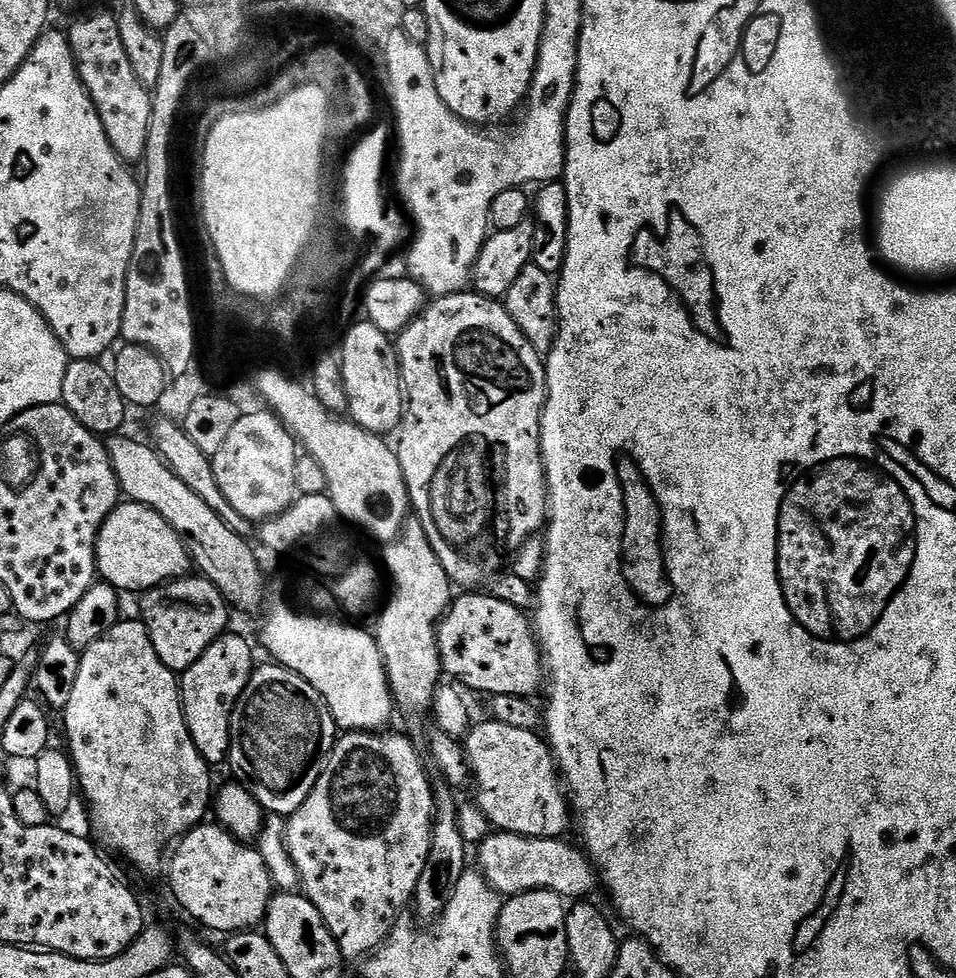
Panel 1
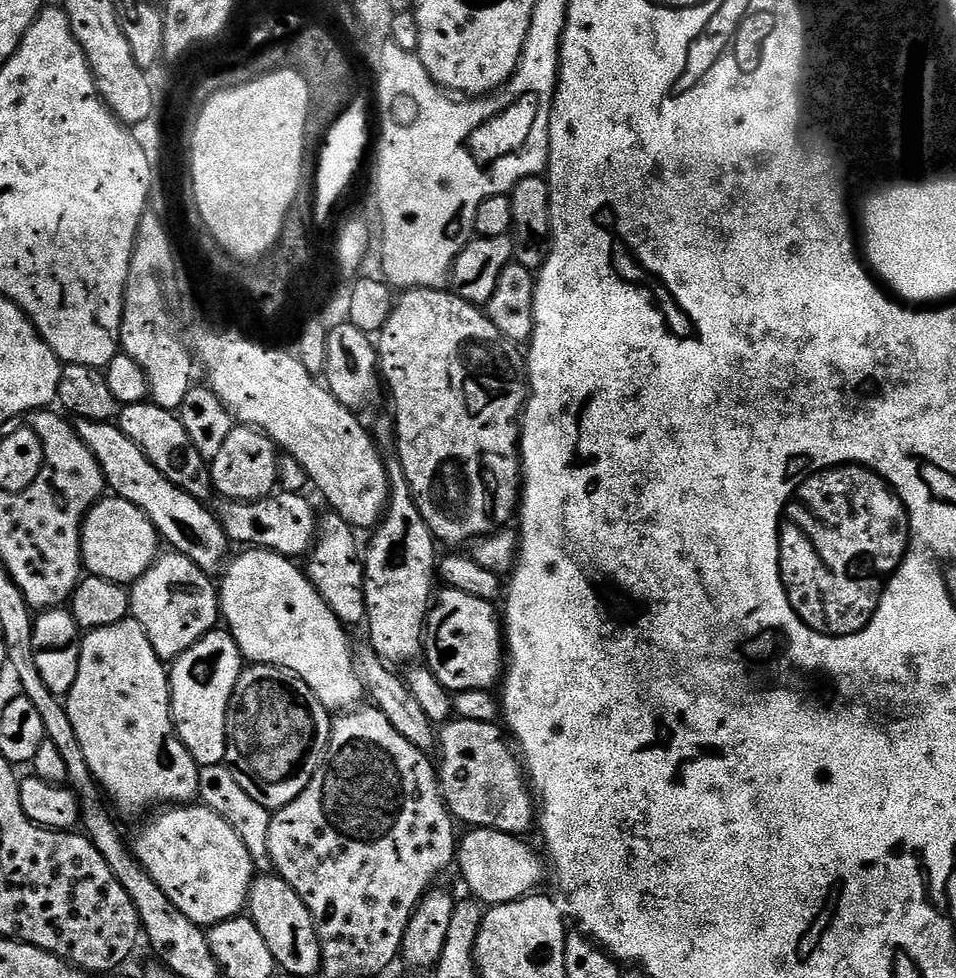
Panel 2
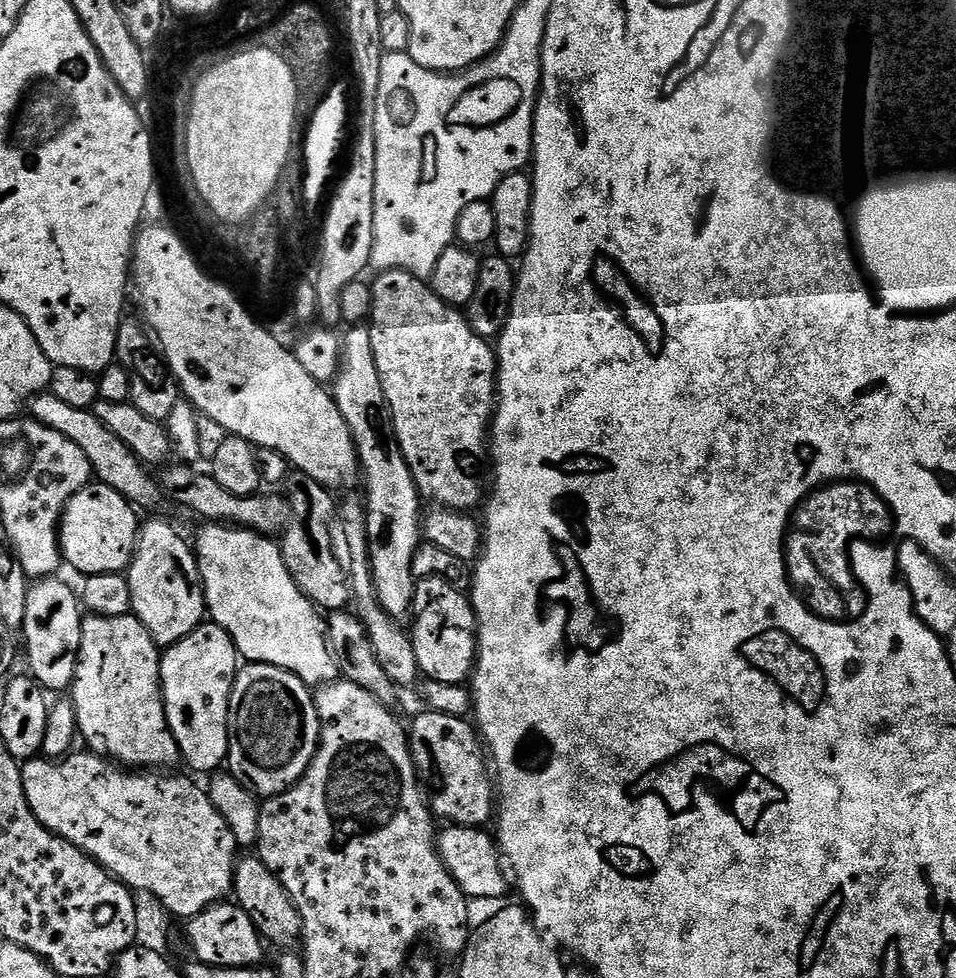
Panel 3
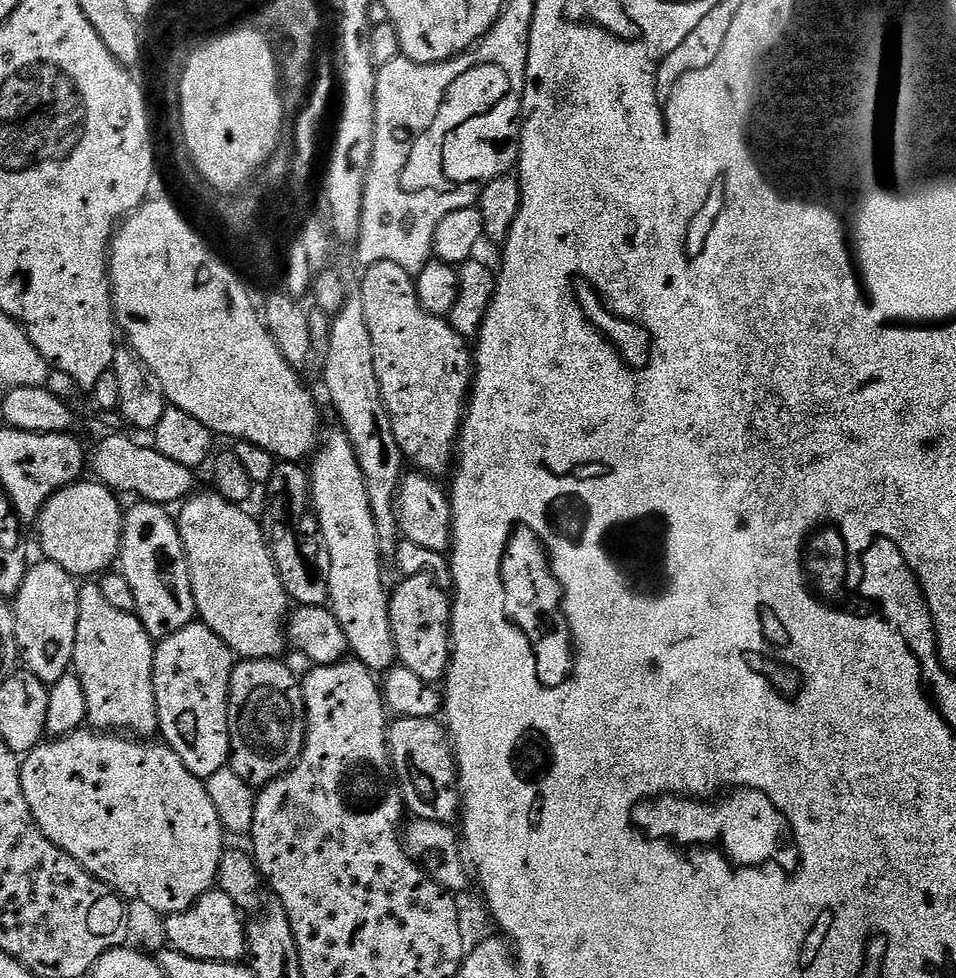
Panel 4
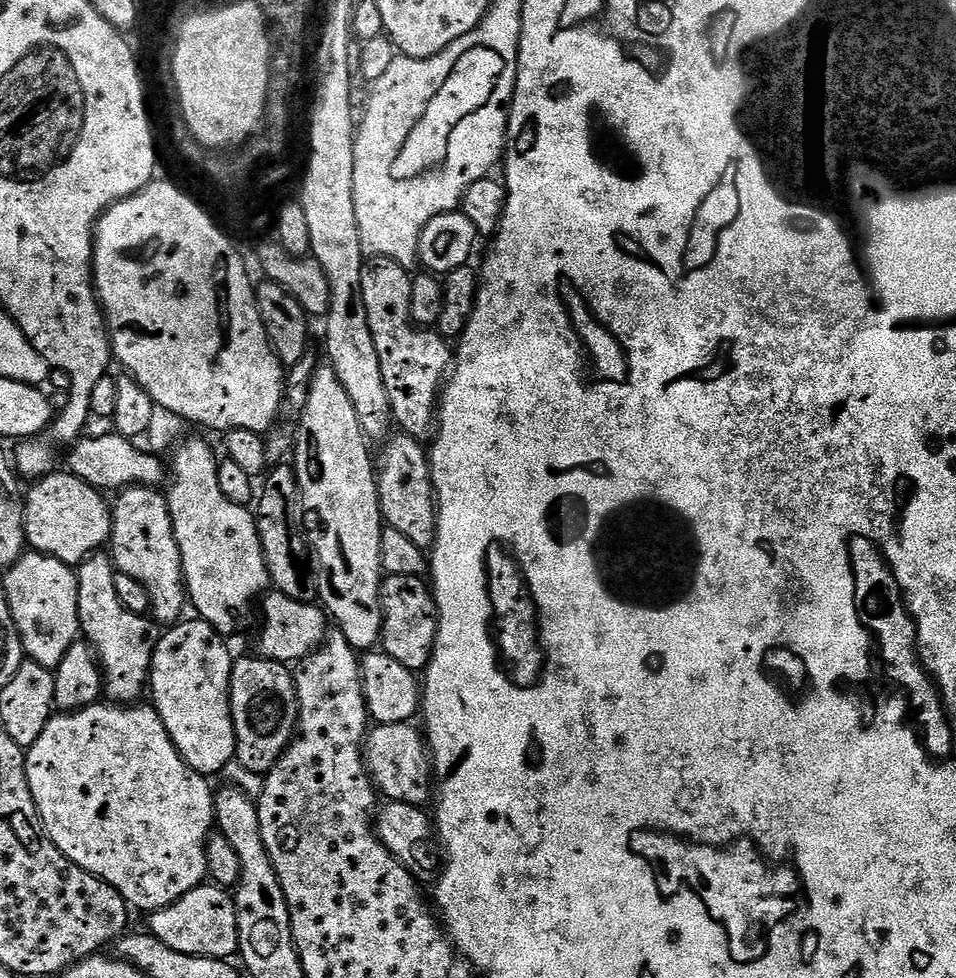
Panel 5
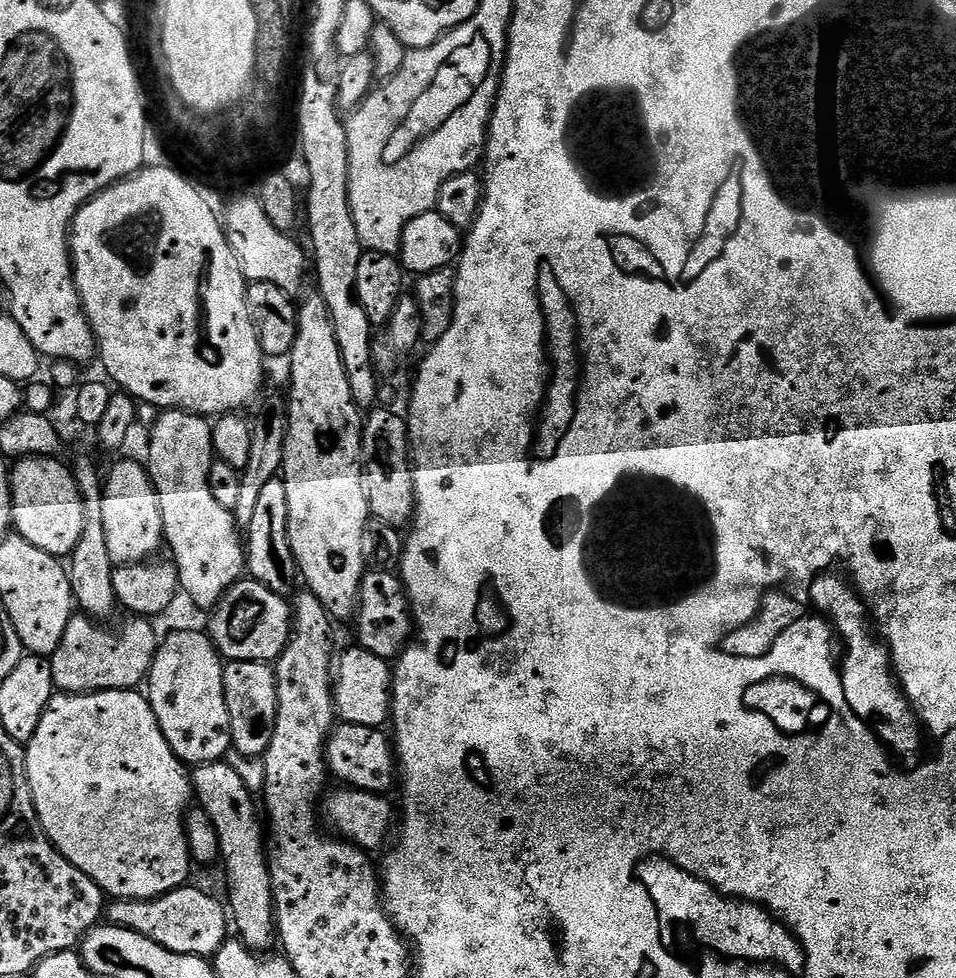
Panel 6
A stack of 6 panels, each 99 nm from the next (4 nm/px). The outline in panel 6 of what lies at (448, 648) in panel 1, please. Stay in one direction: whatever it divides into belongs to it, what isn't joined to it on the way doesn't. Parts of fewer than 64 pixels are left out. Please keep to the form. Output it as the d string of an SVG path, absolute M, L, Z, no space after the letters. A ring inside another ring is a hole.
M368 570L361 578L359 605L355 611L356 640L359 647L378 654L378 658L395 661L404 651L414 632L412 606L404 590L404 581L392 570Z

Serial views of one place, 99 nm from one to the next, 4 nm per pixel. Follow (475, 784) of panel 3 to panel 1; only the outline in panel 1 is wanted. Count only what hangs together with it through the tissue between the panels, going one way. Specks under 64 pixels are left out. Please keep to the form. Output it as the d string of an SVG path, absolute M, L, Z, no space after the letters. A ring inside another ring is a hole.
M485 718L481 724L476 722L471 725L462 740L462 745L471 779L473 781L476 779L474 801L493 829L547 840L554 840L565 835L568 820L570 824L570 800L562 787L552 749L539 731L518 730L518 726L506 726L506 722Z

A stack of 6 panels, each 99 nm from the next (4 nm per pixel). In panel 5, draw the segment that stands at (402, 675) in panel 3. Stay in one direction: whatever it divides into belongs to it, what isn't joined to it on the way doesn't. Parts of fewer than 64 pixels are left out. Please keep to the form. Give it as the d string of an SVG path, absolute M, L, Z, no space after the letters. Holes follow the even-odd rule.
M330 366L317 367L310 382L309 398L301 410L298 423L294 428L294 471L296 473L296 491L298 504L304 512L302 520L308 531L308 542L314 556L314 586L319 603L327 615L336 622L335 627L352 648L358 652L373 649L379 643L381 618L380 581L381 569L381 534L384 529L383 516L380 513L374 456L370 451L358 414L350 406L342 382Z

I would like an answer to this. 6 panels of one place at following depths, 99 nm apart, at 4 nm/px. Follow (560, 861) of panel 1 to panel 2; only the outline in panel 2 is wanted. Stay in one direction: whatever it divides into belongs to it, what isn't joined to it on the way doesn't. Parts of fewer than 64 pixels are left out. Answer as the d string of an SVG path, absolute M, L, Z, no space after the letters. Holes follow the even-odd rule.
M472 828L465 831L458 844L458 868L468 883L473 897L481 905L491 906L520 900L529 895L544 880L544 864L540 856L527 844L527 839L511 836L493 828Z

